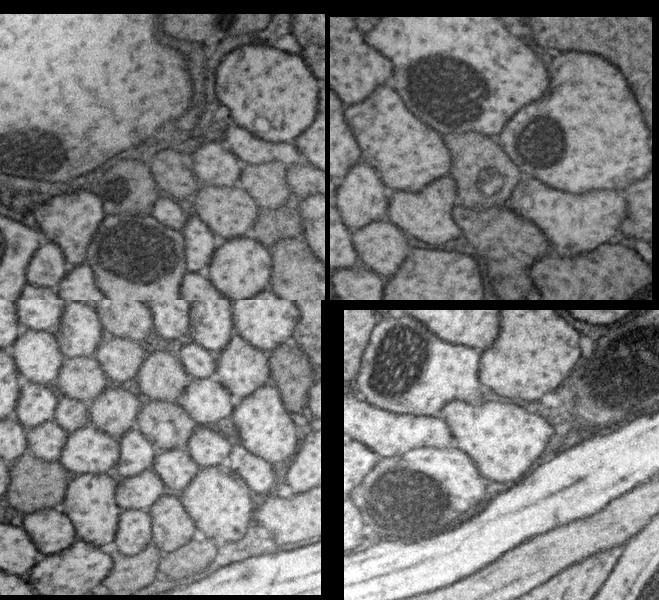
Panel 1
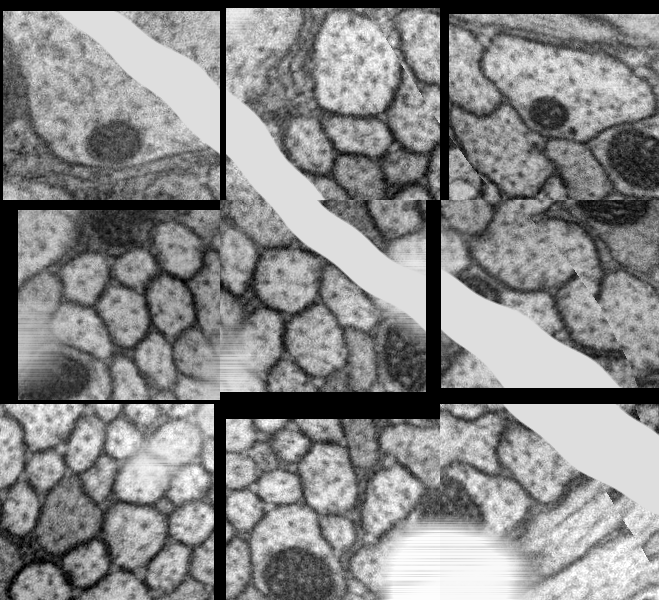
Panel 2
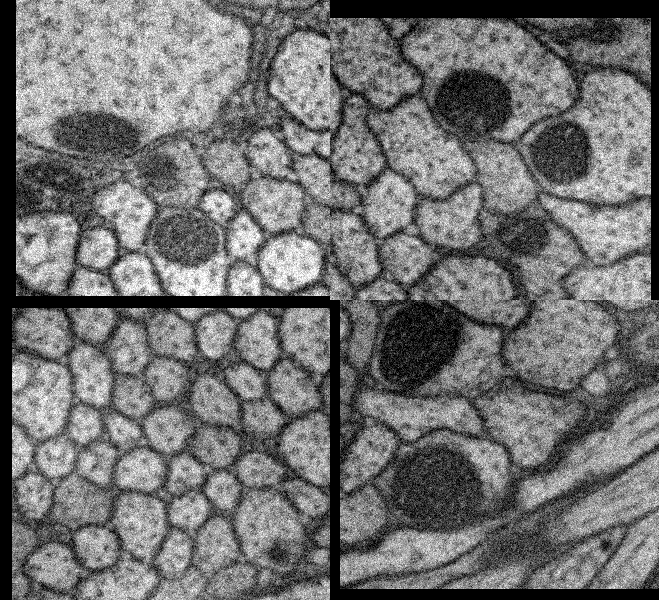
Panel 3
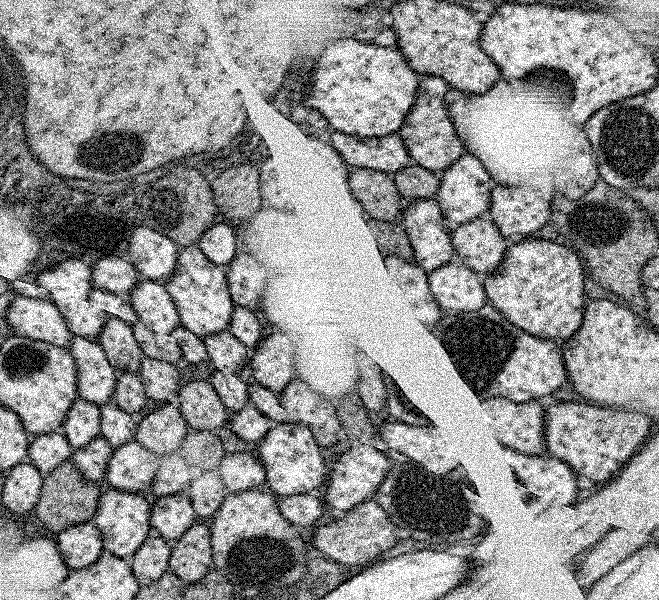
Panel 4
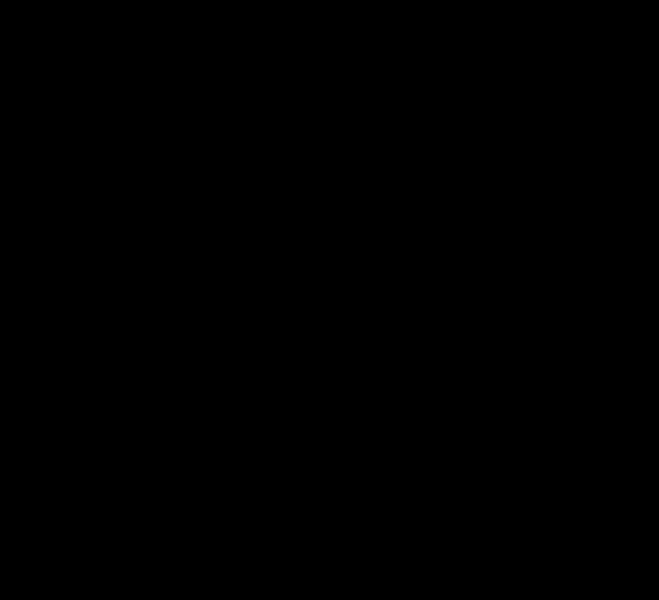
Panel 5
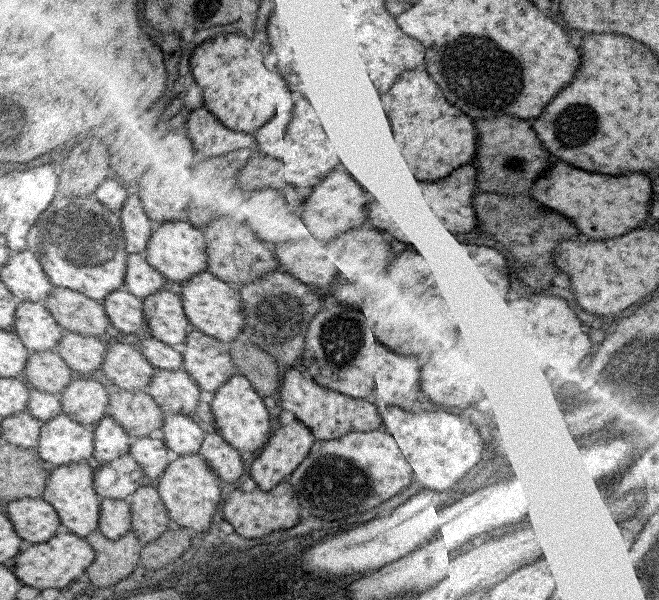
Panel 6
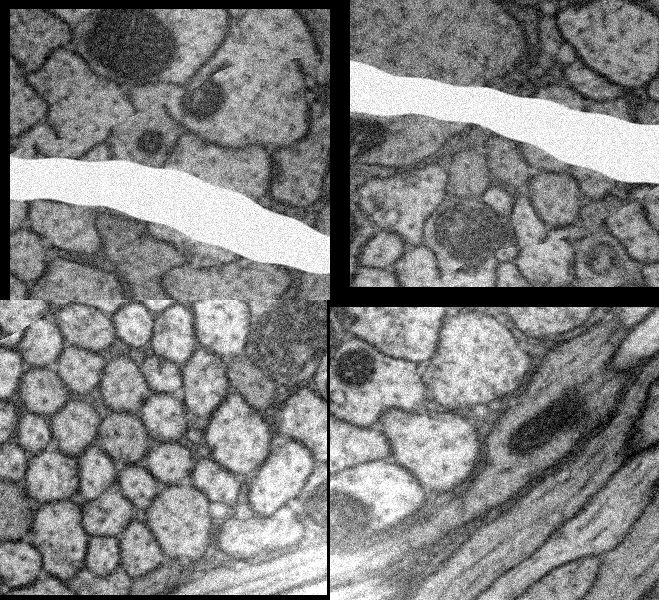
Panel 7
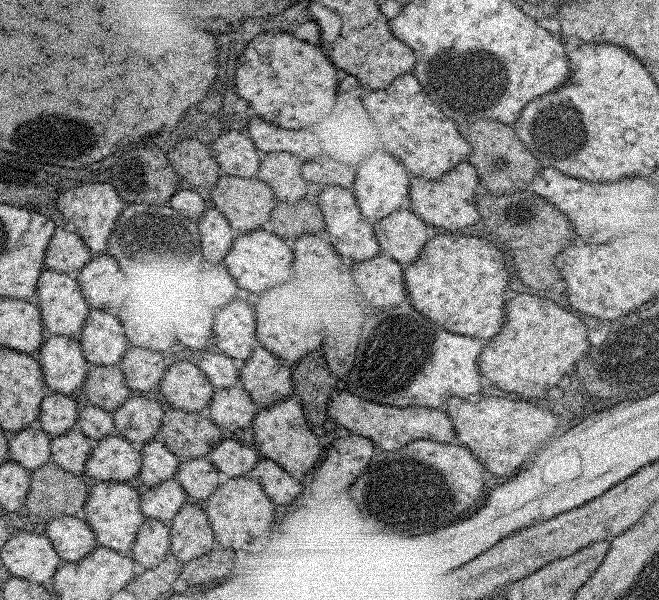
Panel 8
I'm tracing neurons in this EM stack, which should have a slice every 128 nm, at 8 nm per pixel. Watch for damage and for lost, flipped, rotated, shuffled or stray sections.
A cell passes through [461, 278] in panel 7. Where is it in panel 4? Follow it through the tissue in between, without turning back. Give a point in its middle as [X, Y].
[200, 293]

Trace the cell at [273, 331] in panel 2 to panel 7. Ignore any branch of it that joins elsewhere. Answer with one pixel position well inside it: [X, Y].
[174, 339]

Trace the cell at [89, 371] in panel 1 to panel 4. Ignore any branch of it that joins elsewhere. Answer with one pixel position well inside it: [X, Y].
[129, 394]

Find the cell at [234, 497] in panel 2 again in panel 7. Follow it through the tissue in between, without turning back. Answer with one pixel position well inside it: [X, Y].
[134, 483]

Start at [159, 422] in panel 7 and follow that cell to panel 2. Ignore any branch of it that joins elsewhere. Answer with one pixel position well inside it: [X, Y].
[291, 444]

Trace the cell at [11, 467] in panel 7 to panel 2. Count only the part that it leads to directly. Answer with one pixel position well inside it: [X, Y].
[98, 481]

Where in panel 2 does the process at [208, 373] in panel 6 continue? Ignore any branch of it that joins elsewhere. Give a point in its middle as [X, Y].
[289, 387]

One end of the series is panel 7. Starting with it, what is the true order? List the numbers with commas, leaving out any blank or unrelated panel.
7, 6, 1, 8, 3, 4, 2

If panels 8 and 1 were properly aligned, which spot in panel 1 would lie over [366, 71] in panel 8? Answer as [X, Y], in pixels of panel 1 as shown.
[359, 87]

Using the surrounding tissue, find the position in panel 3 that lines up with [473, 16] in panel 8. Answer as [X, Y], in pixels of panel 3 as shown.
[465, 33]

